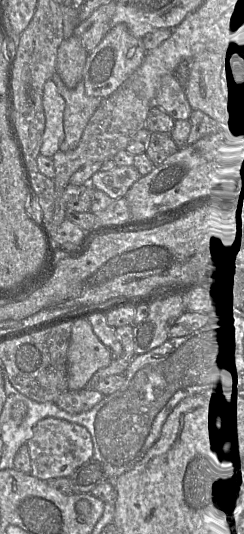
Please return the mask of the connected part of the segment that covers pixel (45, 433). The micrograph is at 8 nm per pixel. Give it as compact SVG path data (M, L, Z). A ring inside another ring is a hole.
M45 417L36 423L27 446L31 458L31 475L44 481L68 478L74 470L93 457L93 442L88 430L80 424L55 417Z

